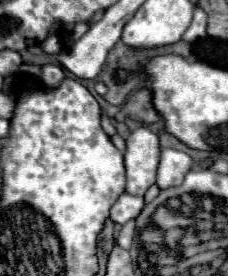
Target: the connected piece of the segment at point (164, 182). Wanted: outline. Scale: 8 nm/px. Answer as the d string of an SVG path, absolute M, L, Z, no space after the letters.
M165 148L161 150L161 162L159 162L159 170L157 170L157 186L159 190L165 188L173 188L179 186L185 178L185 174L191 170L193 160L185 152L173 150L173 148Z

